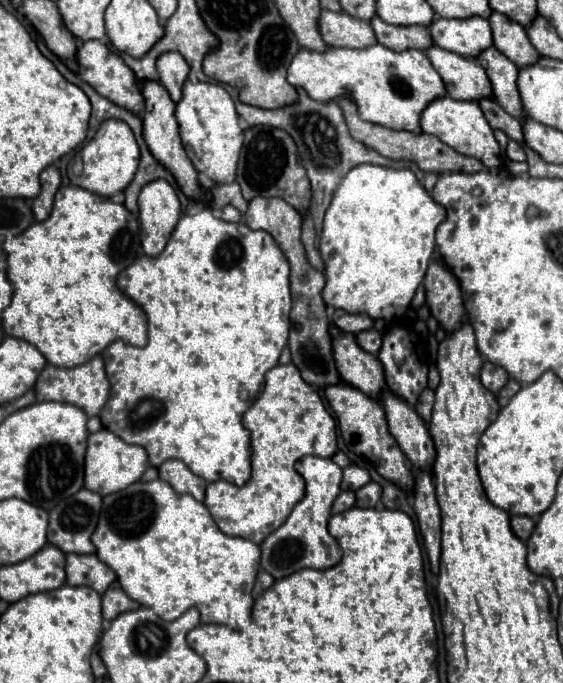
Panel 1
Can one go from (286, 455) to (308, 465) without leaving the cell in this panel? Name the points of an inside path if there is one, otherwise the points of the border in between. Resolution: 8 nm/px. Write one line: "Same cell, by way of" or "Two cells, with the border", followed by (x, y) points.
Two cells, with the border (269, 535), (287, 520), (295, 504), (302, 500), (305, 495), (305, 481), (299, 472), (295, 470), (297, 460), (308, 455), (332, 458)

